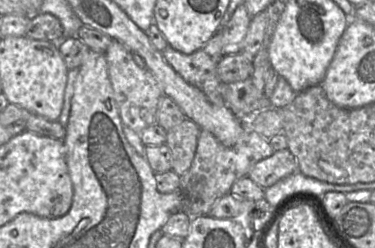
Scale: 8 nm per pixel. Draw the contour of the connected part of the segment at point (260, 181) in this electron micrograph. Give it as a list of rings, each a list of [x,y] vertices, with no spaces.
[[[284,149],[257,162],[247,177],[261,188],[267,189],[296,171],[296,158],[288,149]]]

